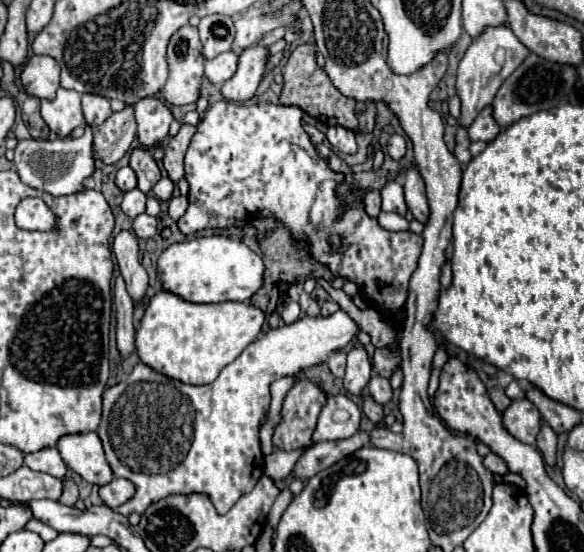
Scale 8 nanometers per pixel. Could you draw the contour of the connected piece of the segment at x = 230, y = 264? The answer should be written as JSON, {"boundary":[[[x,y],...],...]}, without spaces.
{"boundary":[[[223,235],[173,243],[161,253],[157,267],[161,271],[159,279],[163,283],[163,291],[179,295],[189,303],[247,301],[261,287],[263,275],[261,257],[243,241],[235,241]]]}

